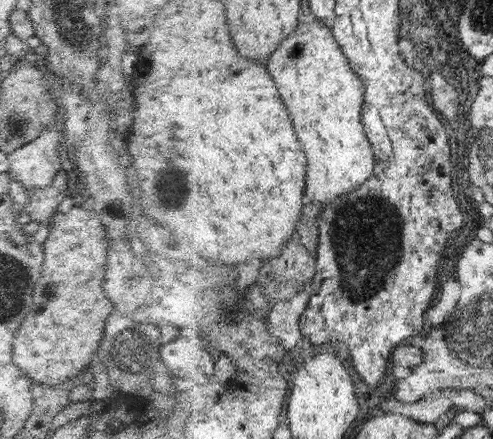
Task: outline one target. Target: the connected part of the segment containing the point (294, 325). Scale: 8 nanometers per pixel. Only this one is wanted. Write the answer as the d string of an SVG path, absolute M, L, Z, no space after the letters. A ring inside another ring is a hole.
M307 288L301 289L294 298L275 303L273 312L269 316L272 334L283 341L289 352L297 349L297 344L304 336L301 316L309 308L312 297L313 292L309 292Z

